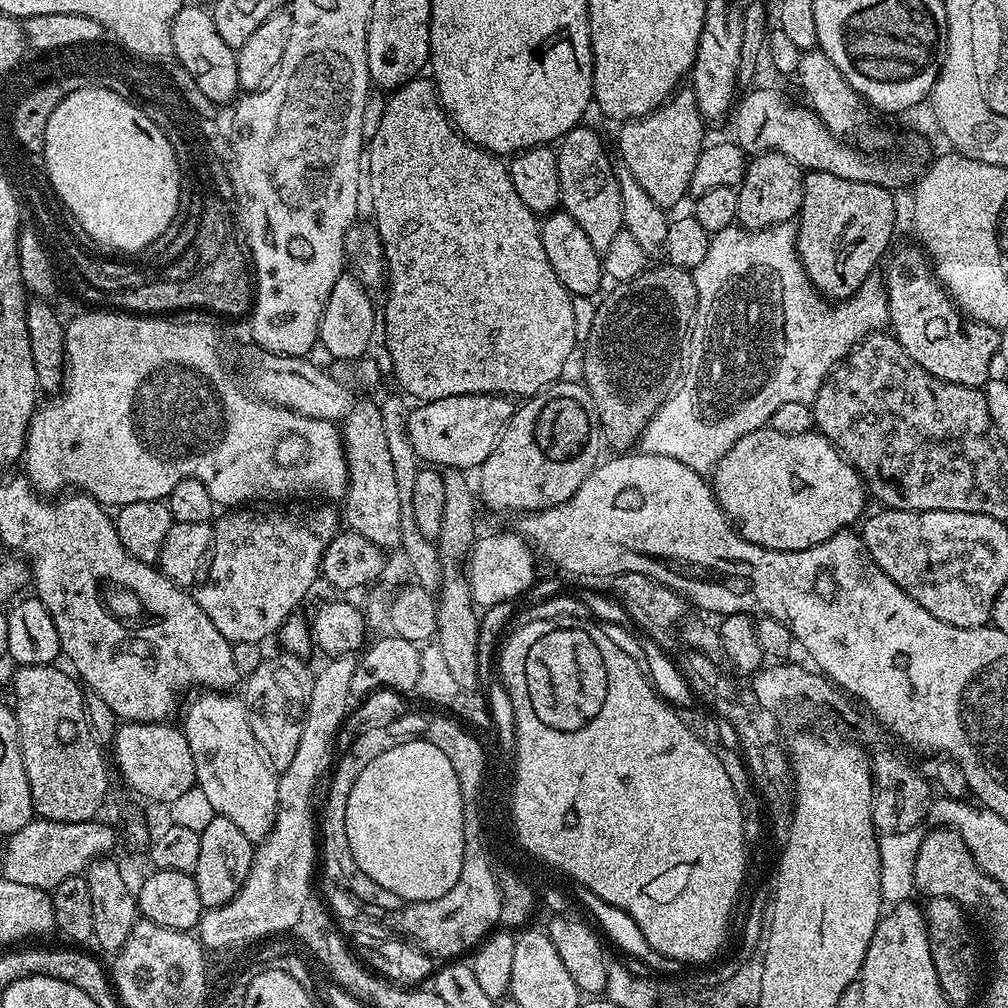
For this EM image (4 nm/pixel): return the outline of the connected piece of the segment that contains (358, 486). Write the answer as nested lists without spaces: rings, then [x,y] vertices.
[[[357,399],[344,415],[342,439],[348,463],[348,491],[342,500],[343,523],[382,549],[395,549],[400,543],[402,506],[398,502],[398,481],[394,478],[394,462],[390,458],[386,426],[382,426],[379,407],[368,400]]]

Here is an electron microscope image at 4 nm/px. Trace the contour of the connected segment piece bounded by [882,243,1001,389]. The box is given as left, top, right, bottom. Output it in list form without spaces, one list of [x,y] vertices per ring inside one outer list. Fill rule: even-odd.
[[[912,244],[893,247],[882,264],[891,335],[896,337],[902,350],[906,350],[922,370],[934,374],[934,378],[983,389],[990,374],[990,362],[1000,349],[1001,329],[965,316],[936,279],[929,257]]]

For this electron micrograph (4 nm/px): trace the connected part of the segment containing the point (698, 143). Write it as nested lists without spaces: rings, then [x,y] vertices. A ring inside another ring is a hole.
[[[691,90],[677,91],[671,99],[648,115],[632,118],[621,124],[624,124],[620,128],[620,156],[624,159],[623,167],[630,174],[634,174],[638,186],[642,186],[642,190],[646,190],[646,194],[650,194],[654,202],[658,202],[665,210],[671,209],[671,204],[678,203],[683,196],[686,196],[696,159],[700,156],[700,149],[705,143],[706,121],[696,108],[696,96]]]

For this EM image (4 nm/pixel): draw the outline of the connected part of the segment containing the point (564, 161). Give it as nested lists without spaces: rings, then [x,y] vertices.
[[[577,126],[560,137],[556,148],[558,162],[558,182],[560,183],[559,207],[582,226],[590,246],[603,253],[610,246],[614,234],[624,228],[622,198],[620,197],[620,178],[617,169],[612,169],[608,148],[600,141],[600,136],[592,128]]]

